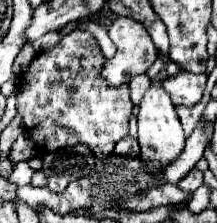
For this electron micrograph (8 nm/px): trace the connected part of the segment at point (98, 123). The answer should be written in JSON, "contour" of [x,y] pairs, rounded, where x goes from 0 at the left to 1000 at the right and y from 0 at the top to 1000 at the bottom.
{"contour":[[[336,135],[281,188],[207,233],[180,233],[88,350],[78,511],[106,529],[124,601],[198,673],[281,673],[355,637],[419,655],[438,709],[521,691],[530,646],[594,601],[594,529],[613,466],[594,386],[502,386],[465,350],[475,233],[401,135]]]}

